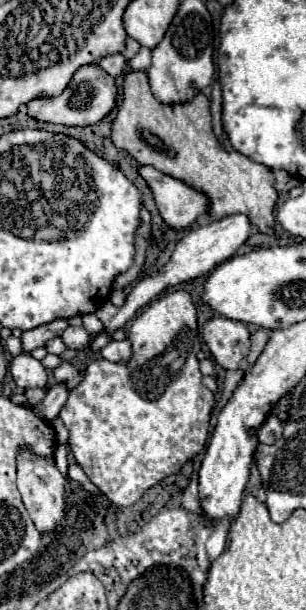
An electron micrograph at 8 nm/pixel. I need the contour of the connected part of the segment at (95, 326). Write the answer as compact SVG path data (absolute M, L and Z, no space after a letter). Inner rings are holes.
M89 313L89 315L83 315L83 327L87 329L89 335L99 335L103 331L103 323L99 321L99 317L95 317L95 313Z

